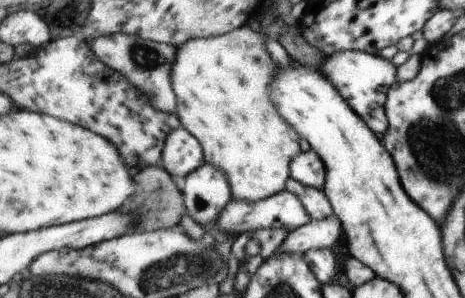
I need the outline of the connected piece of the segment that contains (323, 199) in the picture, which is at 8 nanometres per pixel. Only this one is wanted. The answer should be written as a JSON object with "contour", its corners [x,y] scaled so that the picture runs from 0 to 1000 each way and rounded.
{"contour":[[[630,594],[617,604],[615,634],[643,658],[671,738],[697,738],[720,721],[716,685],[697,638],[654,624]]]}

